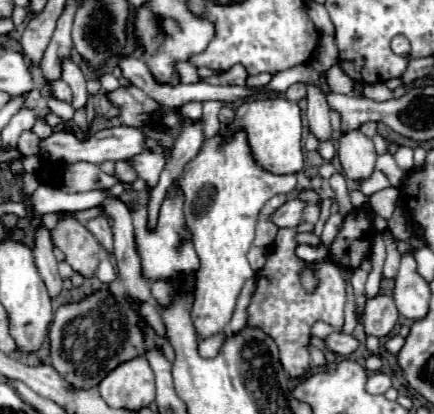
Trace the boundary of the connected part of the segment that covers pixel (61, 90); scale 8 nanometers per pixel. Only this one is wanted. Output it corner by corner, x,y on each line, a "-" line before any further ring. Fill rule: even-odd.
57,79
57,81
45,81
45,85
41,87
41,97
43,99
55,97
55,99
61,99
61,101
71,103
71,89
61,79

